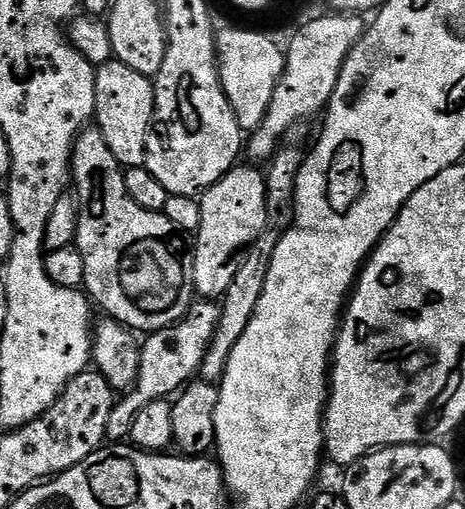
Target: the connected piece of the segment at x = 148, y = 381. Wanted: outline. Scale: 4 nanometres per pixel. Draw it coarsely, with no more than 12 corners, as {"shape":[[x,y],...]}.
{"shape":[[202,300],[140,342],[137,381],[105,435],[128,438],[147,403],[198,376],[222,306]]}

